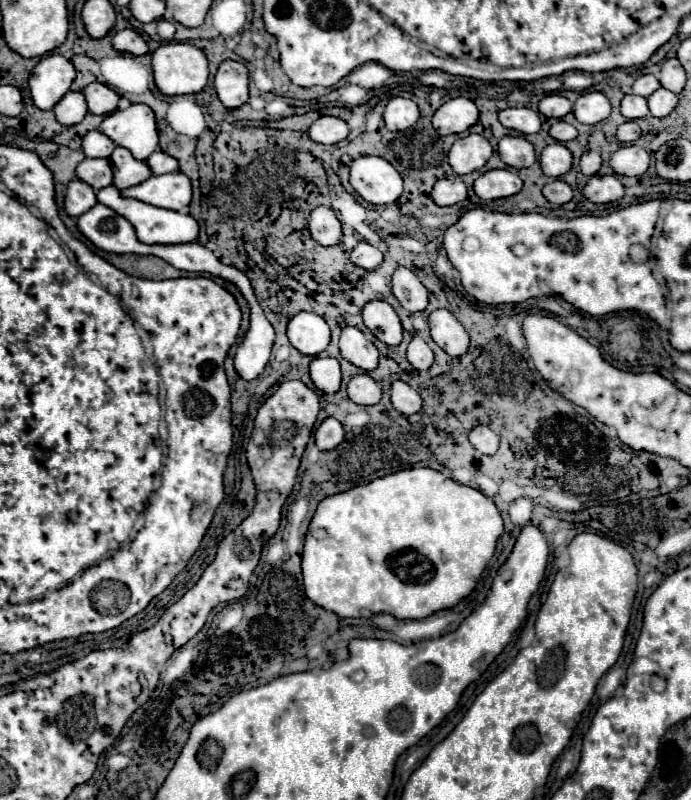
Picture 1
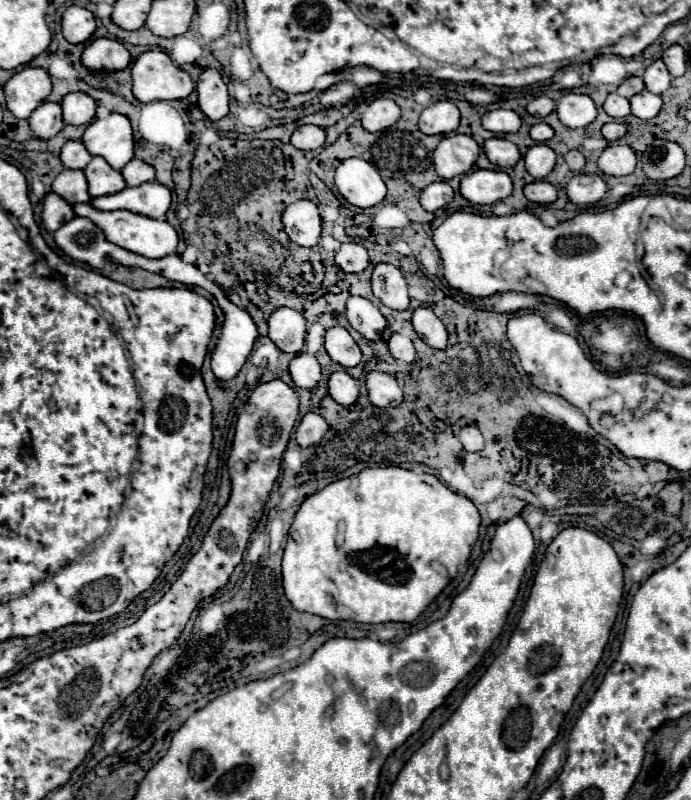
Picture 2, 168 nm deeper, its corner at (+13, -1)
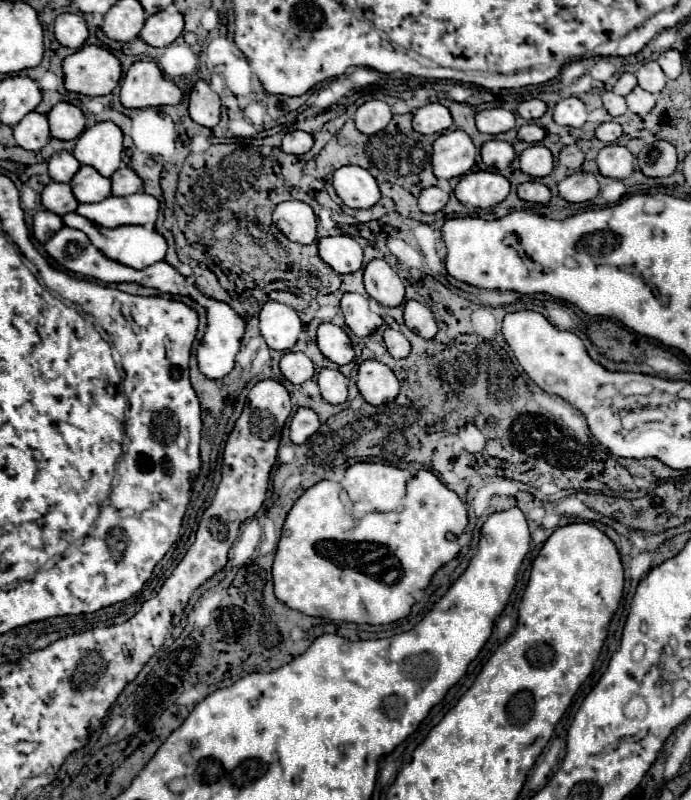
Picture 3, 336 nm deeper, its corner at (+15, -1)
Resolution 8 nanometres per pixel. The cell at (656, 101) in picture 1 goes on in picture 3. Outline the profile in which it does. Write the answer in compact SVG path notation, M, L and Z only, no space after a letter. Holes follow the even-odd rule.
M641 86L633 88L633 92L627 94L627 106L633 114L639 114L639 116L645 116L653 110L655 106L655 96L651 92L645 92Z

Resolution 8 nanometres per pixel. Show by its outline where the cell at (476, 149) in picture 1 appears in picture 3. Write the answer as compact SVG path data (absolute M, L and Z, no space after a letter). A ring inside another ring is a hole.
M455 130L443 134L433 144L433 156L431 156L433 172L437 178L445 180L455 176L465 176L475 164L475 156L477 148L465 132Z

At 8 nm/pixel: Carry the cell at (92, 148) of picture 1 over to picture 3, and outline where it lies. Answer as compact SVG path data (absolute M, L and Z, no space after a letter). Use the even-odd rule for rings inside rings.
M59 150L49 158L49 174L55 182L71 182L71 178L81 168L81 162L73 156L73 152Z

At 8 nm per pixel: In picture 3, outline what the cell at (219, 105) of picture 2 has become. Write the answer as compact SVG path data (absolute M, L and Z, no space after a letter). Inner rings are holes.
M197 80L195 88L191 90L189 116L207 128L217 126L221 120L221 98L205 80Z

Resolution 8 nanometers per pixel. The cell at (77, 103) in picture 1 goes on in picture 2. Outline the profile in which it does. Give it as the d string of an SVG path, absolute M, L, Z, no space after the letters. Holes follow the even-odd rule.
M43 102L29 116L29 126L31 126L31 132L35 138L39 138L39 140L53 138L65 126L63 116L61 116L61 106L55 102Z

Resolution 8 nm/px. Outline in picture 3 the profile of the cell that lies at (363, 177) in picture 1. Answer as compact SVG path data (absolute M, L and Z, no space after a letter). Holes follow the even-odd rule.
M341 166L335 170L333 188L349 208L371 208L381 198L377 180L361 166Z

